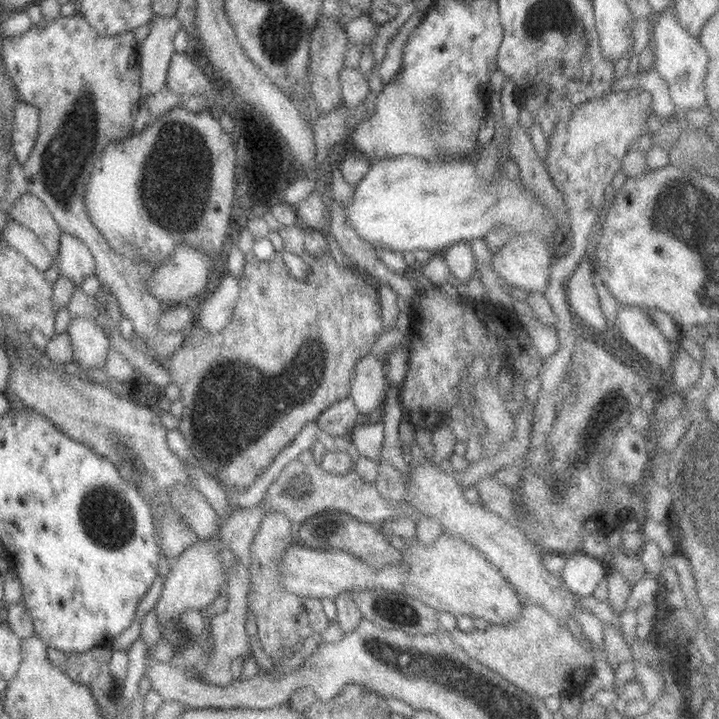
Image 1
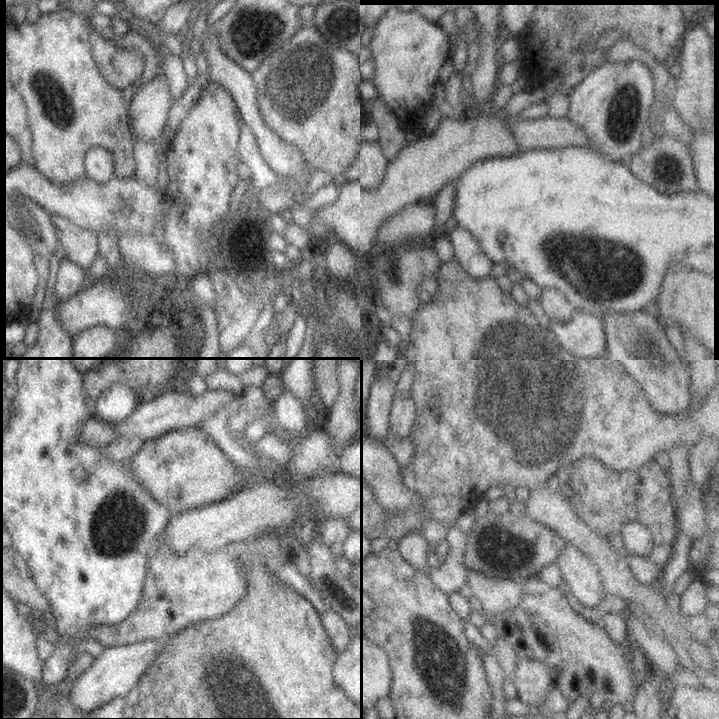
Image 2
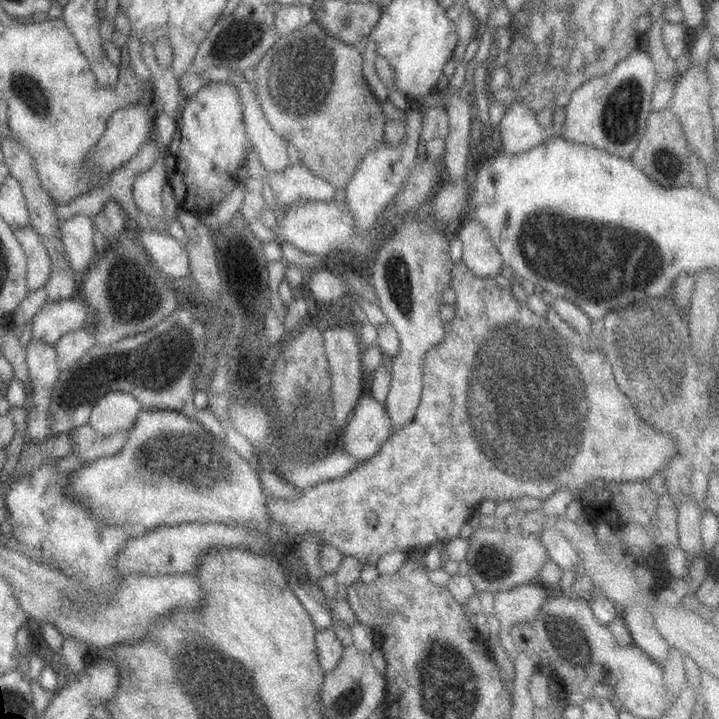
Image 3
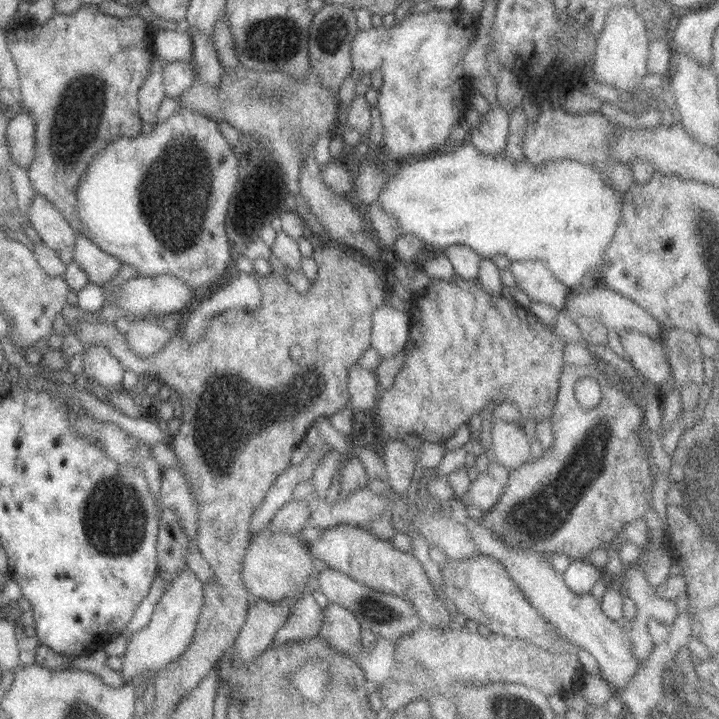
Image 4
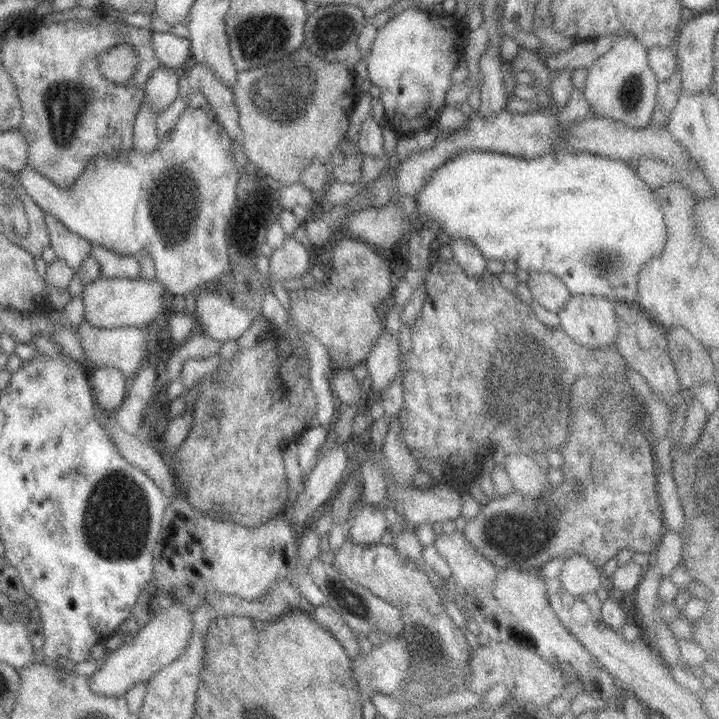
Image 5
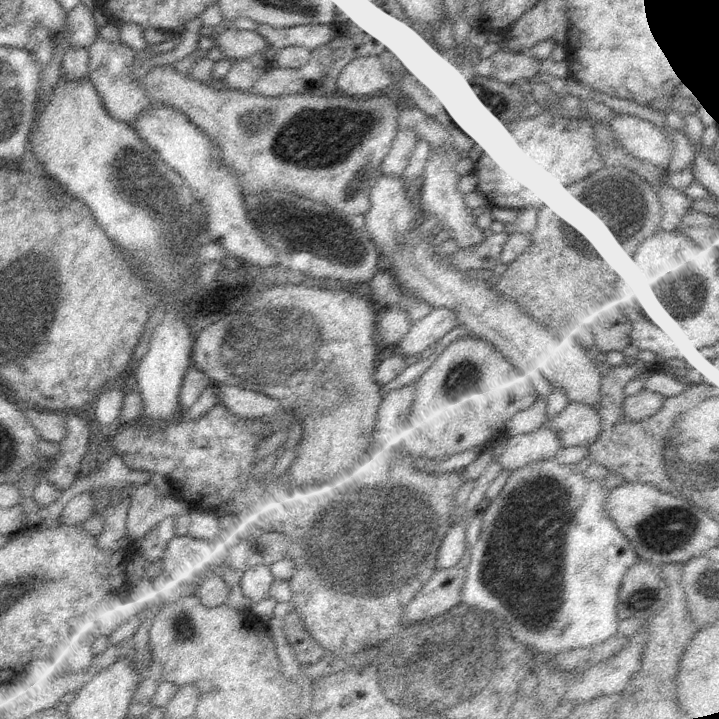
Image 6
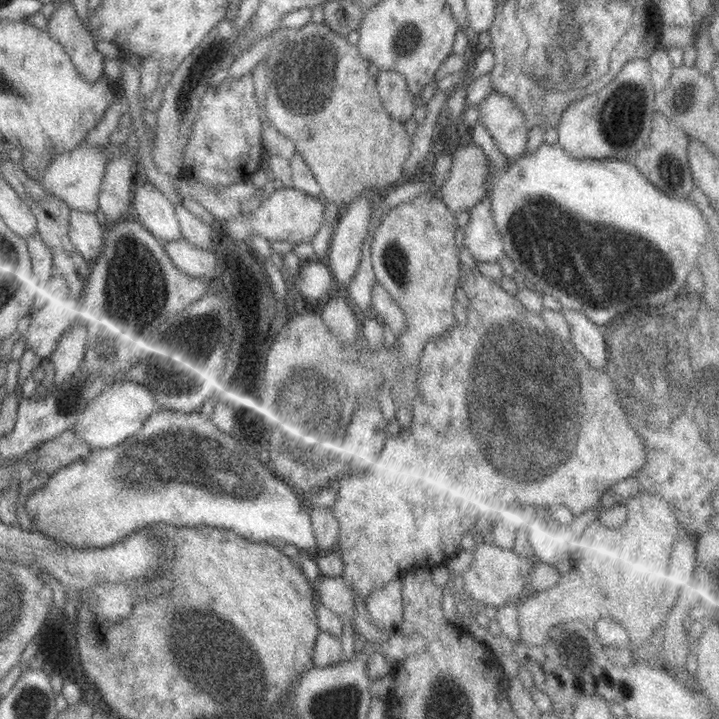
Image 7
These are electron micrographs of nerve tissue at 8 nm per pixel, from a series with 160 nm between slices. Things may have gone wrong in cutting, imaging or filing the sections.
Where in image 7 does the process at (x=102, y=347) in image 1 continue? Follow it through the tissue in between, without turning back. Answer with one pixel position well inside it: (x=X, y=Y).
(x=114, y=415)

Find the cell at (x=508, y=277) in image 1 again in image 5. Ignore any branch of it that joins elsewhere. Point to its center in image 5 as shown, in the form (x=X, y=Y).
(x=547, y=291)

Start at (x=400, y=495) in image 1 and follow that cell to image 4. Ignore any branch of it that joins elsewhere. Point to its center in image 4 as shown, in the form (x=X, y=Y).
(x=399, y=461)

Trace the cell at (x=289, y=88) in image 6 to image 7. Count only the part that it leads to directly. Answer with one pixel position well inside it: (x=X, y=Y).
(x=51, y=215)

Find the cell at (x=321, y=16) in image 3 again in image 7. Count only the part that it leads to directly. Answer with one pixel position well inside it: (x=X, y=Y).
(x=342, y=15)

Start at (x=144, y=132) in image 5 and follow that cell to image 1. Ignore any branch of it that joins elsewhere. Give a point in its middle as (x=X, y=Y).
(x=156, y=51)

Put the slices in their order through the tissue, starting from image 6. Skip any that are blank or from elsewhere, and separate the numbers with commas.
6, 7, 3, 2, 5, 4, 1

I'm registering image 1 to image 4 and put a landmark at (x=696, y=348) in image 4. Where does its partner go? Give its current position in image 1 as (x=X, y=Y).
(x=704, y=343)

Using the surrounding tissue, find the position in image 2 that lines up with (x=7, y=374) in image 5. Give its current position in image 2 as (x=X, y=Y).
(x=10, y=373)

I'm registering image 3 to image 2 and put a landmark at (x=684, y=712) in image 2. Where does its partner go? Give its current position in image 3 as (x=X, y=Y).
(x=695, y=718)

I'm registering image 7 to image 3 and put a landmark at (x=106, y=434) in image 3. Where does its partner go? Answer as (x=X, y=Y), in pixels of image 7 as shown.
(x=111, y=427)

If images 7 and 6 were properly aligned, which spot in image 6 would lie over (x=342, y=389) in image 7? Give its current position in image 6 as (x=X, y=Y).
(x=315, y=367)

